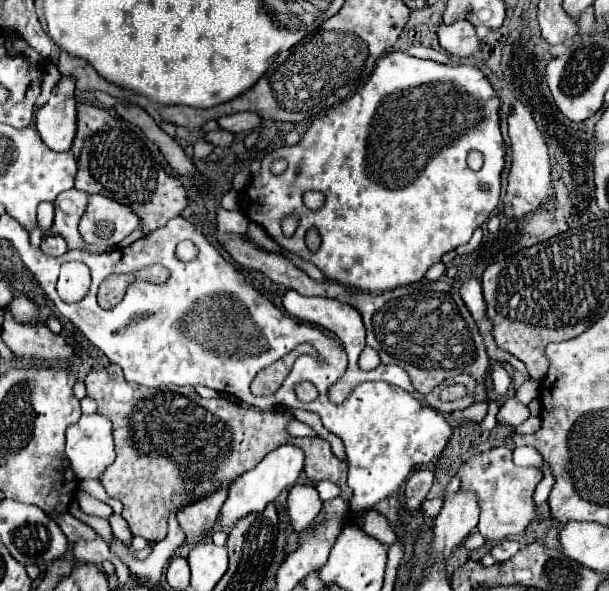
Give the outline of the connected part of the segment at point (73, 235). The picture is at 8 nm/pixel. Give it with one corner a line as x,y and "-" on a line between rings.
72,188
64,194
58,194
58,198
54,200
56,216
54,216
52,230
58,236
66,236
68,250
106,252
108,248
104,248
104,246
88,246
78,232
78,220
80,220
80,214
84,214
86,204
88,204
88,194
84,194
80,190

